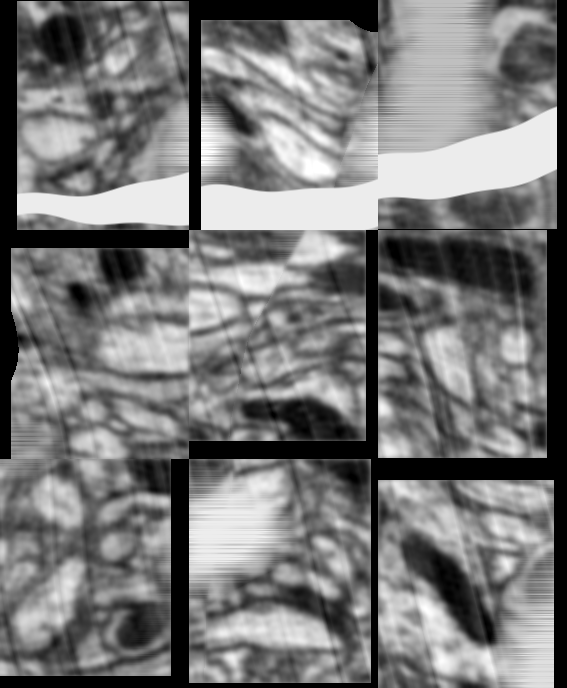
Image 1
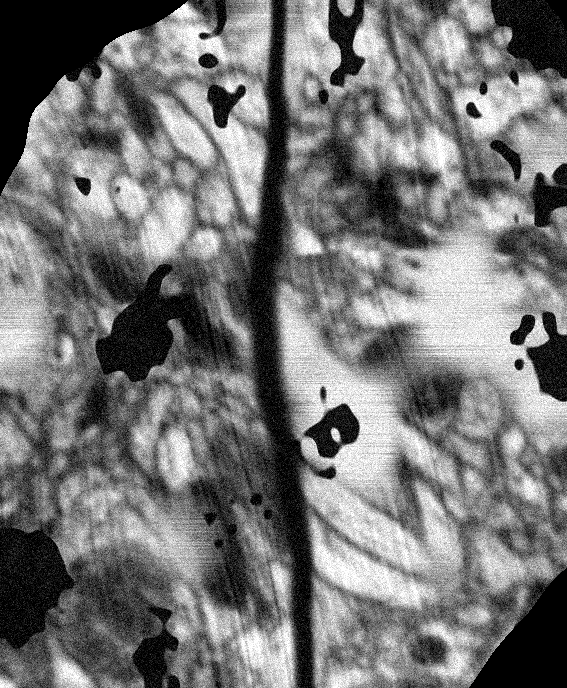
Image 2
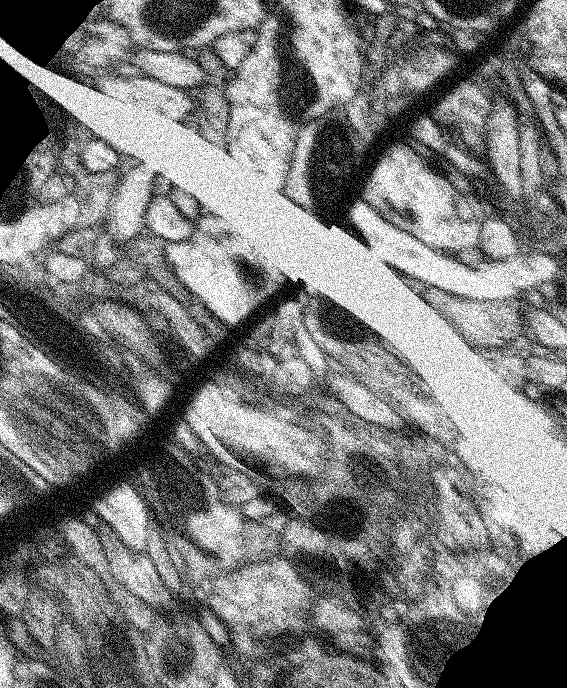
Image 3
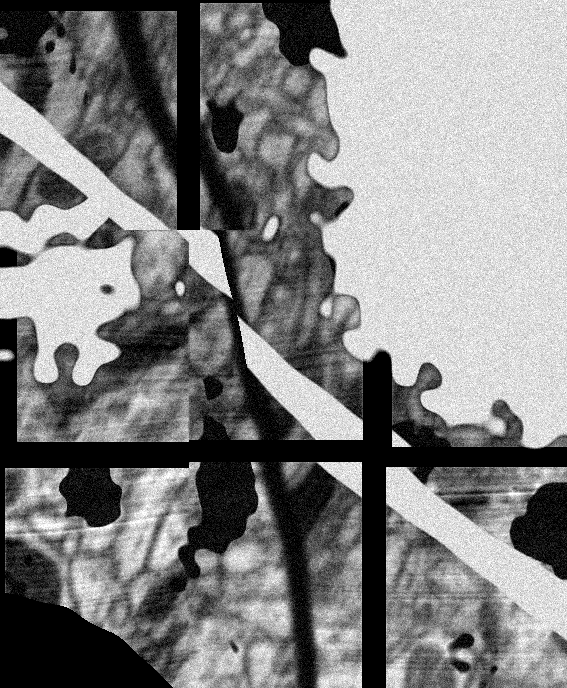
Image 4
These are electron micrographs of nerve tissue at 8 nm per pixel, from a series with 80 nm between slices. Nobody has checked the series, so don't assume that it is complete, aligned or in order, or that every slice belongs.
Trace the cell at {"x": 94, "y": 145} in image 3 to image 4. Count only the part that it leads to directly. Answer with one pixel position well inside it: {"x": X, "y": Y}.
{"x": 174, "y": 536}

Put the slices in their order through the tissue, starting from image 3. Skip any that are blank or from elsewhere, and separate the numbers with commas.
3, 1, 4, 2

